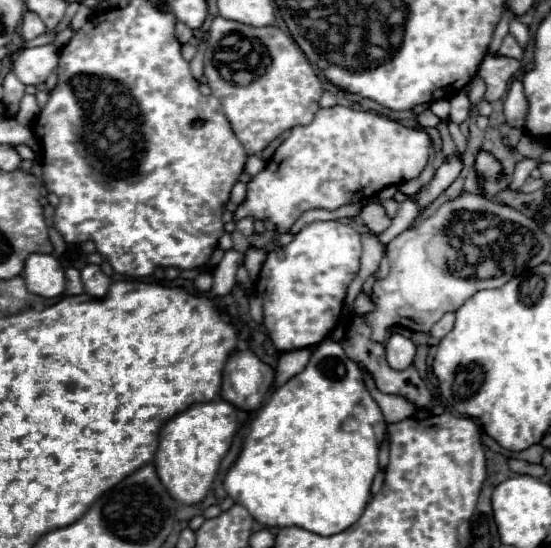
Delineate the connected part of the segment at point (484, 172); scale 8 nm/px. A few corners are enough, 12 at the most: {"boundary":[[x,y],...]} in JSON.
{"boundary":[[480,151],[476,169],[480,177],[498,181],[504,175],[494,155]]}

